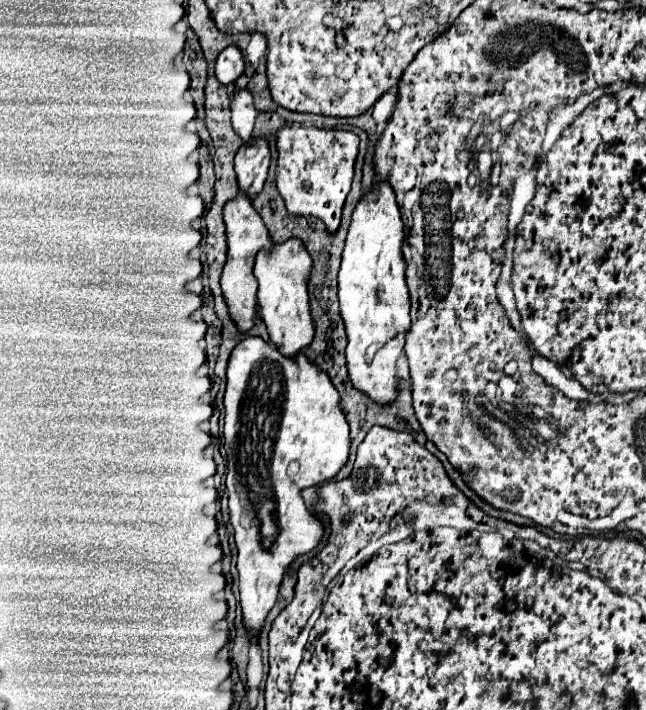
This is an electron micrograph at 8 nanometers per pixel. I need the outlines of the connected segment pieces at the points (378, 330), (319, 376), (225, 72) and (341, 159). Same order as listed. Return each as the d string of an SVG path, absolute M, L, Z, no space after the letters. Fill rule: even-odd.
M374 182L372 190L364 194L352 214L338 274L338 298L348 334L348 378L356 390L366 394L378 406L390 406L398 398L396 360L402 356L404 338L410 326L410 296L404 278L402 242L404 224L396 204L396 194L386 182ZM388 342L392 342L392 348L382 348L382 360L372 360L368 364L368 348L374 344L386 346Z
M258 336L244 338L232 352L228 362L228 386L224 394L226 408L226 424L224 438L228 450L228 474L226 474L226 490L230 496L230 522L236 532L238 546L238 572L240 572L240 608L242 608L242 624L248 632L248 638L258 638L264 628L264 620L272 610L278 586L282 582L286 566L298 556L306 554L322 538L322 524L306 510L302 490L322 484L330 480L348 460L350 454L350 426L344 418L344 412L338 406L338 390L332 386L326 372L314 366L306 354L298 354L296 358L282 356L274 344L266 344ZM270 504L276 534L272 540L266 540L260 534L260 510Z
M228 46L222 50L222 54L216 58L216 80L224 82L226 86L232 84L240 74L244 72L244 56L236 46Z
M284 126L276 132L276 150L276 188L284 198L288 212L294 216L318 216L328 226L328 232L336 232L354 176L358 136L346 130Z

